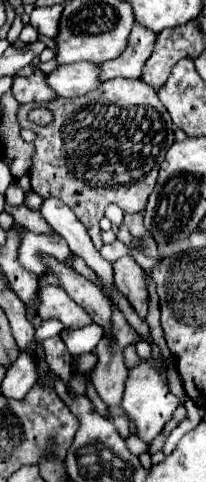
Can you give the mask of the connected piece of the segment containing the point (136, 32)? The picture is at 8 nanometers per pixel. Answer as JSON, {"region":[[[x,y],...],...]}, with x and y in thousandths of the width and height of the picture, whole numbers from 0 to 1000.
{"region":[[[680,52],[641,56],[612,106],[583,118],[495,131],[485,164],[505,168],[505,164],[553,164],[553,160],[650,160],[650,164],[680,160],[718,114],[738,114],[757,73],[767,68],[718,64],[709,56],[680,56]]]}

